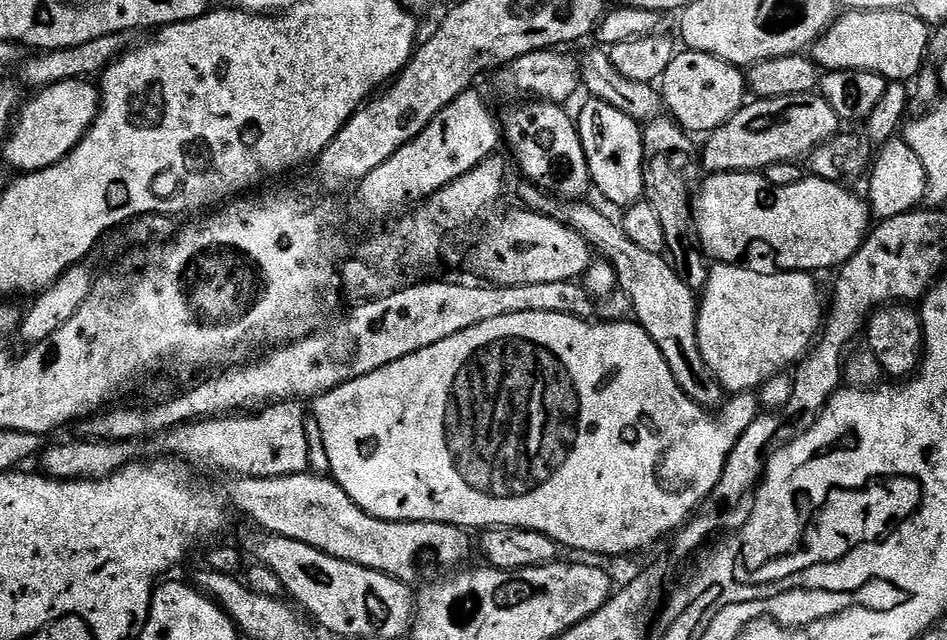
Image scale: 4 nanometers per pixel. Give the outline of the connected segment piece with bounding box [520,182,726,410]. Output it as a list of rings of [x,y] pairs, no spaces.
[[[531,182],[521,185],[520,196],[524,199],[525,209],[541,212],[544,216],[562,222],[570,230],[577,232],[589,248],[613,264],[617,272],[619,291],[625,292],[632,303],[635,323],[641,324],[646,334],[650,334],[654,346],[662,350],[662,358],[666,358],[670,374],[674,374],[674,382],[678,382],[681,390],[703,408],[712,410],[723,405],[726,400],[724,388],[717,382],[710,366],[706,366],[702,350],[698,346],[697,293],[677,274],[675,267],[667,259],[664,261],[665,257],[661,253],[642,250],[642,246],[637,246],[624,233],[623,223],[616,221],[615,224],[602,209],[595,208],[592,204],[584,204],[588,202],[580,200],[559,199]]]

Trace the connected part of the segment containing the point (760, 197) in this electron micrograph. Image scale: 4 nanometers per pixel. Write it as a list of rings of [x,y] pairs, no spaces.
[[[714,172],[707,178],[691,203],[692,222],[699,247],[716,262],[743,261],[744,251],[751,244],[765,244],[776,255],[775,267],[785,272],[820,274],[823,268],[836,270],[863,246],[874,220],[867,199],[855,196],[844,188],[848,186],[835,180],[809,175],[793,185],[774,185],[760,172]]]

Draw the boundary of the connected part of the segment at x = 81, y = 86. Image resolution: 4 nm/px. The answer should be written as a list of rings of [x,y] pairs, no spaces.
[[[87,79],[67,80],[51,84],[48,88],[41,88],[28,105],[19,109],[14,123],[8,133],[7,140],[3,141],[4,160],[12,168],[17,168],[17,173],[41,172],[43,168],[49,168],[64,160],[80,144],[81,138],[92,128],[96,121],[96,115],[100,112],[100,93],[95,83]]]

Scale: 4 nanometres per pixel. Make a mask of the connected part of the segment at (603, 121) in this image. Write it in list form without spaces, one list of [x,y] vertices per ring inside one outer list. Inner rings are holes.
[[[589,99],[578,115],[582,150],[586,154],[592,184],[620,210],[641,203],[644,194],[644,133],[634,118],[601,100]]]

